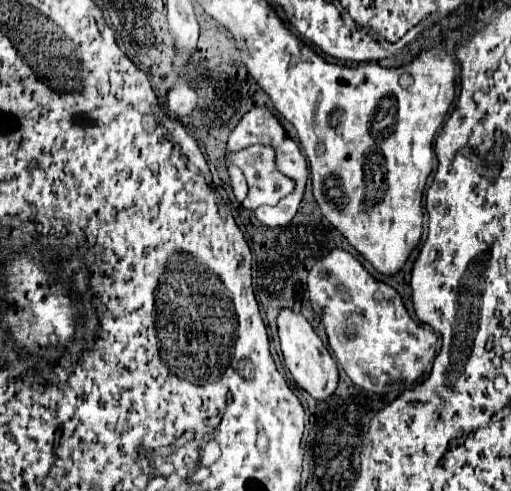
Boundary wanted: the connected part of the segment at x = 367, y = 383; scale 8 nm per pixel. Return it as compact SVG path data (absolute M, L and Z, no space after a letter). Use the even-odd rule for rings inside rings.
M333 248L317 260L307 276L307 288L313 312L321 312L329 348L353 384L375 394L399 394L431 370L437 356L433 330L417 324L407 314L401 296L391 286L373 280L347 250Z

